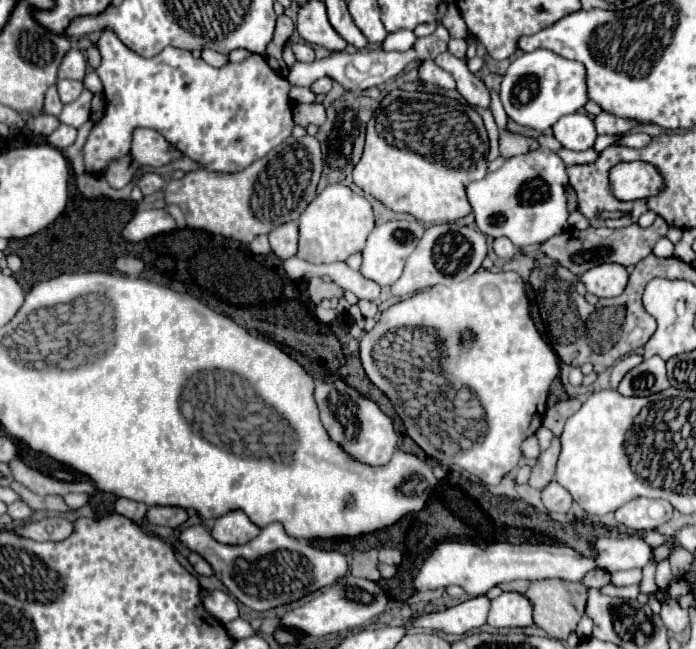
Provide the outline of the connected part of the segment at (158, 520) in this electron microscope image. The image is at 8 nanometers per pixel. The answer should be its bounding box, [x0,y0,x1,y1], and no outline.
[146,507,188,529]

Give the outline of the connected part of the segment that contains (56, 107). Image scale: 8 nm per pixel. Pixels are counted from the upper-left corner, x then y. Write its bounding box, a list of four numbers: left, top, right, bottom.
[44,85,62,115]

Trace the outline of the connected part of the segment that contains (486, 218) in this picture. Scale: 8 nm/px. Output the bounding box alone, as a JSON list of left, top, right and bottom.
[466,149,568,247]

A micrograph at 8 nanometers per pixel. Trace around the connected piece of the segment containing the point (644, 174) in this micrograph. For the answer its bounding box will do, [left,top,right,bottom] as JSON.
[608,161,664,201]

